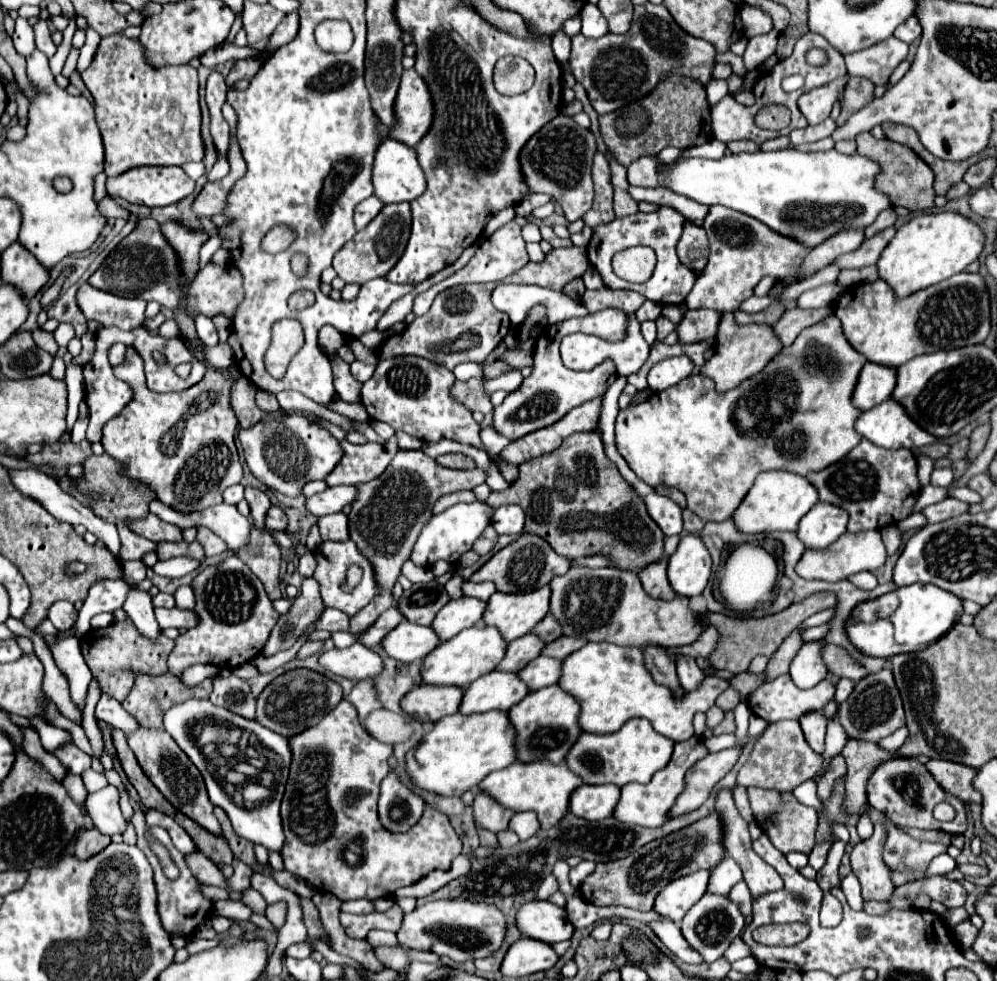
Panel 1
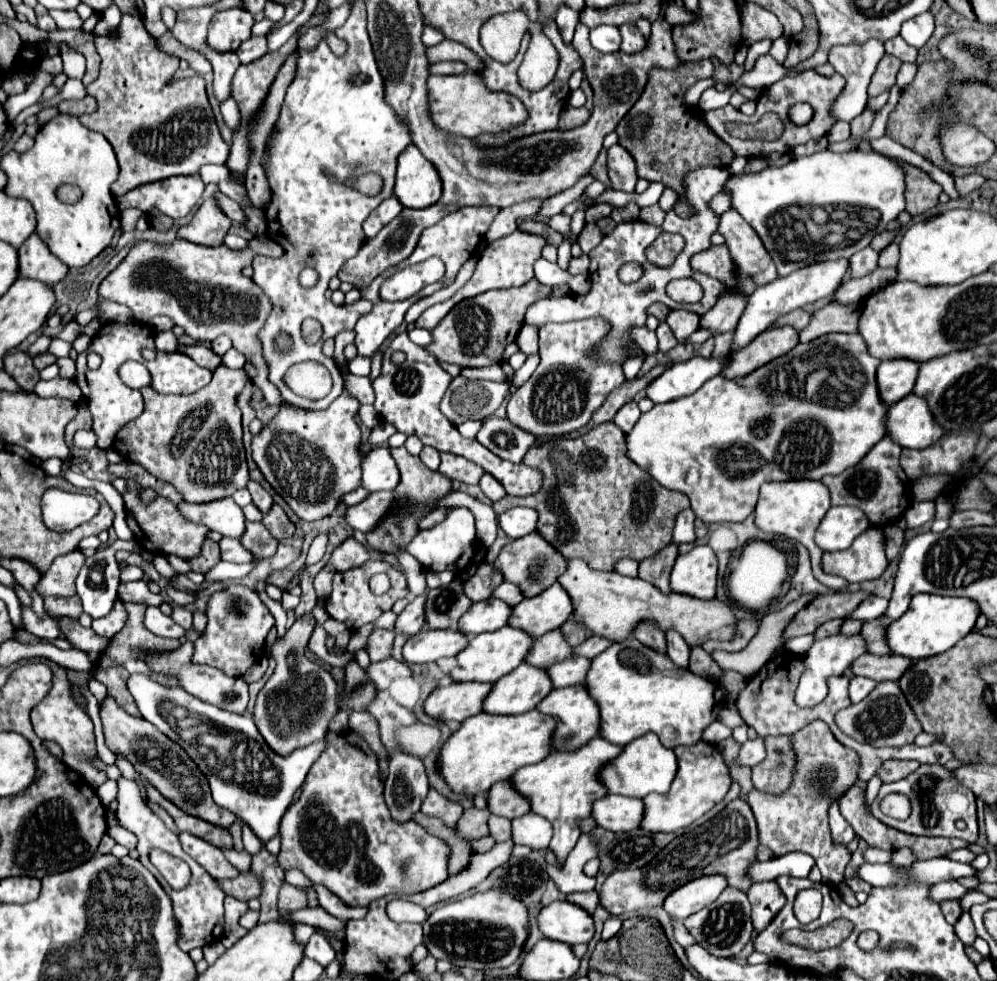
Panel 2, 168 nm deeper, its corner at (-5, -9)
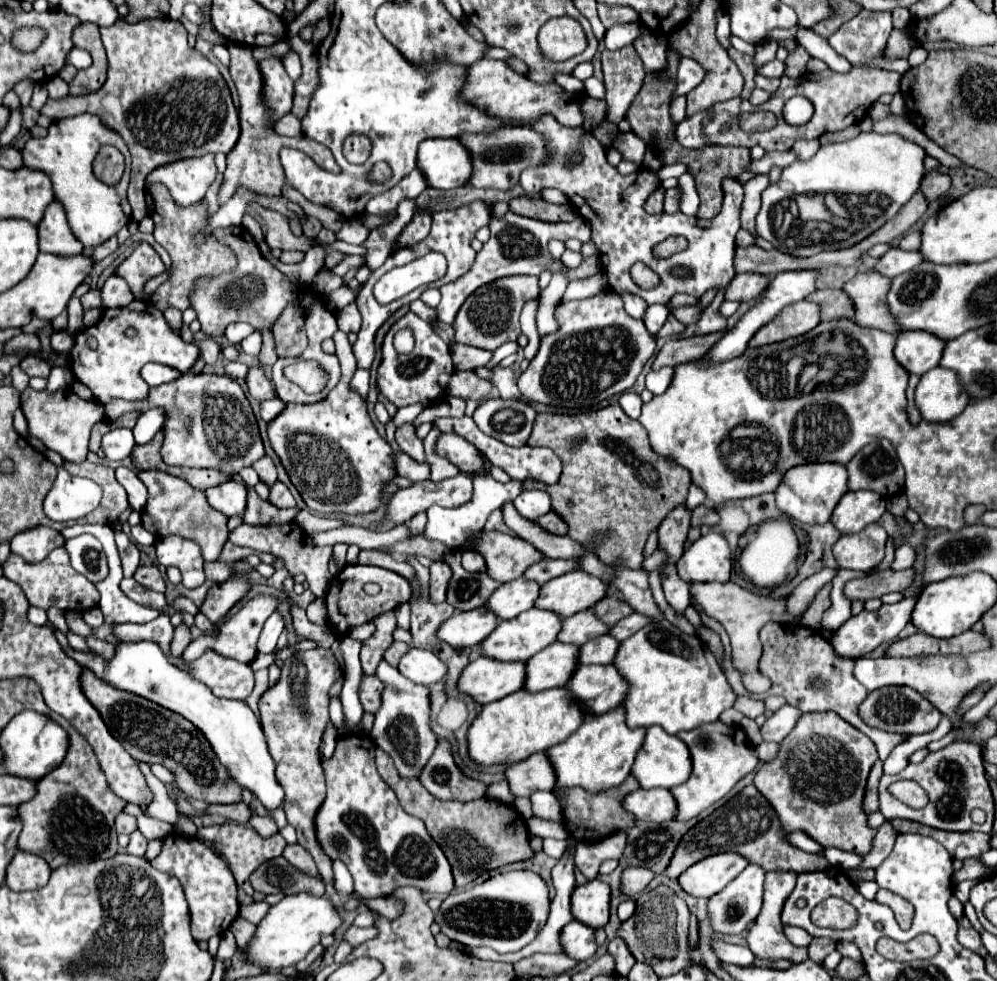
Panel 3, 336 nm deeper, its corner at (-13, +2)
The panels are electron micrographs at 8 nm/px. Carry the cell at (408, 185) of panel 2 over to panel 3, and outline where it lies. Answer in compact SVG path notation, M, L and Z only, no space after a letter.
M458 139L422 141L416 163L432 189L456 189L462 187L470 177L470 155Z

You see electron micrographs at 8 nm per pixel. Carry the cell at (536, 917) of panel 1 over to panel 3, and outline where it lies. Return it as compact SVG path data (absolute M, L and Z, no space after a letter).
M594 879L574 889L570 911L576 921L582 921L584 925L598 929L608 923L608 903L610 903L608 883Z

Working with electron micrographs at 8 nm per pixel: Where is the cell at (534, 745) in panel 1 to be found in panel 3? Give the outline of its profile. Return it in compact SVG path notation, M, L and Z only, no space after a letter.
M582 665L566 689L588 713L604 715L622 703L628 687L614 665Z

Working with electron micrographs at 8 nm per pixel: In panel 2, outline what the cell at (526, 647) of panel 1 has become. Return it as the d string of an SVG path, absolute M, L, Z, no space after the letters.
M558 628L558 630L546 632L544 636L534 640L534 650L526 658L526 662L532 666L550 668L552 664L556 664L556 662L560 662L572 654L574 654L574 648L566 642L562 630Z

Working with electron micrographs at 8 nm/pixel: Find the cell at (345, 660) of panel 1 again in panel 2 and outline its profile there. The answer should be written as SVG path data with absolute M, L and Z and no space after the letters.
M394 658L390 660L380 660L380 662L374 662L370 664L370 668L366 670L370 682L376 684L378 690L388 690L390 682L394 678L406 678L406 676L412 676L412 670L406 662L398 662Z

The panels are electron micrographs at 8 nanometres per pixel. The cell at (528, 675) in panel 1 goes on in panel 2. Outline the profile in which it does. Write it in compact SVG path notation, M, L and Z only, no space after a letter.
M570 656L554 666L548 668L548 674L552 678L554 688L564 688L564 686L574 686L574 684L584 684L586 674L590 668L592 660L586 660L584 656Z

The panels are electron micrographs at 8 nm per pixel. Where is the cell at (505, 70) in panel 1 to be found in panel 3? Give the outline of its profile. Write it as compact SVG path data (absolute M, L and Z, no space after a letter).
M480 59L466 69L466 81L462 87L462 97L466 103L490 113L490 117L498 117L500 121L514 121L514 123L534 123L544 115L552 115L558 123L566 127L580 127L582 125L582 111L578 95L568 95L558 85L536 85L528 77L512 71L504 61Z

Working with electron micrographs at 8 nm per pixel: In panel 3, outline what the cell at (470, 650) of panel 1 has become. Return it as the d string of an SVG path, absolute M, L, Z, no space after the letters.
M532 607L530 611L524 611L510 621L500 621L498 627L480 643L482 655L492 657L496 661L528 661L532 655L536 655L538 651L556 641L560 623L562 623L560 615Z

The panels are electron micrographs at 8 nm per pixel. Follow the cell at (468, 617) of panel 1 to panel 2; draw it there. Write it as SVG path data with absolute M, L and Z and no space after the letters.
M498 598L476 602L470 606L470 612L462 616L462 624L458 624L458 630L464 632L466 636L500 630L502 626L508 624L510 612L512 612L512 606Z

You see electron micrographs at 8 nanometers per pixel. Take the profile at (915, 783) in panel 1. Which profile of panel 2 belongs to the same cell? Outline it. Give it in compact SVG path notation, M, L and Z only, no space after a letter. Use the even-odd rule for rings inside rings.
M922 764L916 772L912 772L910 776L906 776L904 780L898 780L894 784L882 784L878 798L872 802L870 806L870 814L874 818L878 818L880 822L884 822L886 826L892 826L900 832L906 834L916 834L916 836L946 836L946 838L962 838L966 842L976 842L978 840L978 820L976 820L976 796L962 786L956 776L944 768L942 764ZM892 792L900 792L906 794L912 802L912 816L910 820L894 820L888 818L880 812L878 804L886 794ZM956 820L964 820L966 822L966 830L958 830L956 828Z

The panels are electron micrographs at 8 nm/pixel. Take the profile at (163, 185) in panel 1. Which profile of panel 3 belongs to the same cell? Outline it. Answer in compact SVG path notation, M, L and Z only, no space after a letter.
M204 155L158 167L154 169L154 173L146 177L146 183L166 185L174 201L182 207L188 207L204 199L204 193L214 181L214 177L216 177L214 155Z

